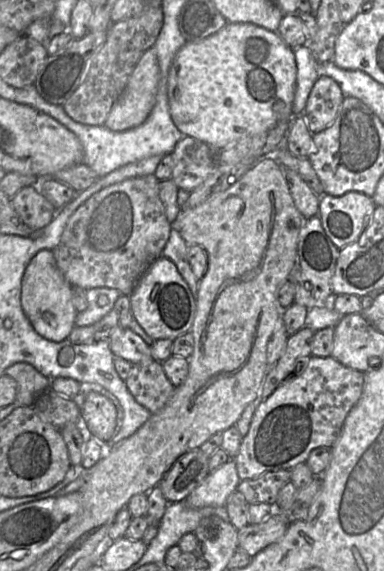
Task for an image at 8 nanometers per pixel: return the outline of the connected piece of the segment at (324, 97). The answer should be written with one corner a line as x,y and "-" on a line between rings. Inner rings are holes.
318,76
308,96
302,116
312,134
326,129
335,120
344,94
338,83
328,76

